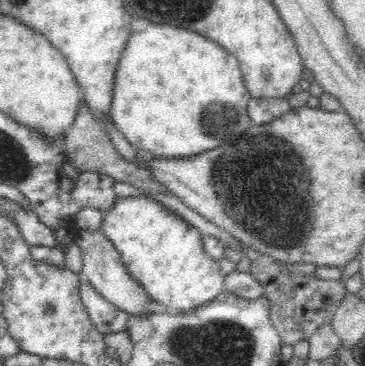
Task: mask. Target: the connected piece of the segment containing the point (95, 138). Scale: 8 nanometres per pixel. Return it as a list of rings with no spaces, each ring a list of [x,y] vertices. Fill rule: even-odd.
[[[81,104],[74,125],[67,132],[62,142],[62,153],[64,154],[65,161],[70,163],[79,172],[95,171],[101,174],[108,174],[119,182],[129,182],[129,184],[147,193],[157,192],[157,194],[163,194],[163,196],[174,194],[166,184],[163,184],[161,180],[157,180],[154,177],[152,171],[124,160],[123,156],[117,152],[115,146],[111,143],[109,137],[105,135],[105,131],[99,127],[99,123],[93,119],[91,111],[87,109],[85,104]]]

